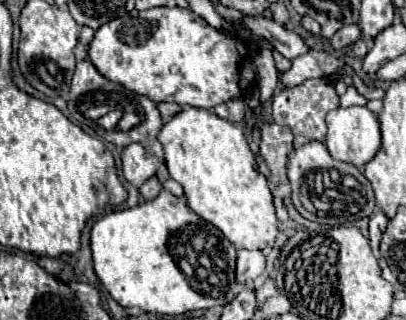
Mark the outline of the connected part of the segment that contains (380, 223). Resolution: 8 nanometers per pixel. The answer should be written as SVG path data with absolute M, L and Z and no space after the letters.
M376 210L370 216L370 246L372 246L374 254L378 254L378 246L380 246L382 234L386 230L386 224L388 224L388 218L386 218L386 214L382 210Z

